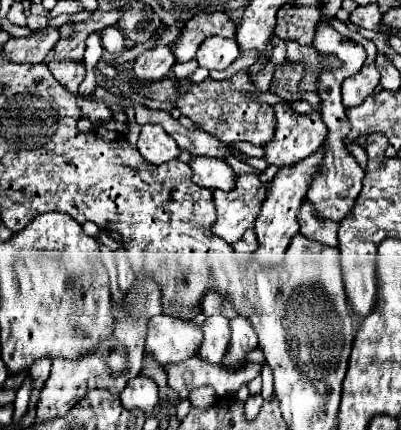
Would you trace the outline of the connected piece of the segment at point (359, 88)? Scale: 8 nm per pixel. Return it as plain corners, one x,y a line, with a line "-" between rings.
374,63
372,65
364,65
358,75
348,77
342,83
344,107
350,109
350,107
360,105
368,95
374,93
374,87
378,85
378,79
380,79
380,73
376,71
376,65

